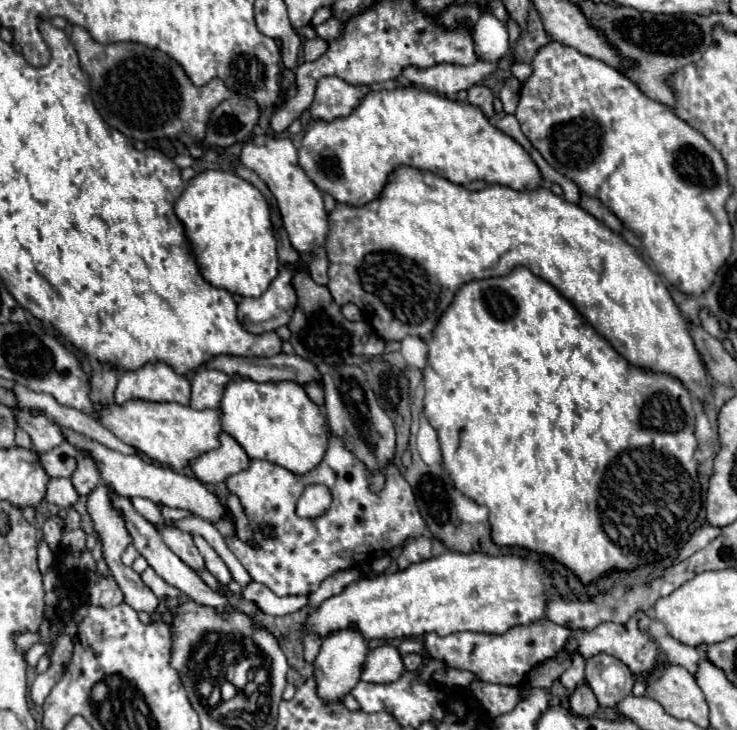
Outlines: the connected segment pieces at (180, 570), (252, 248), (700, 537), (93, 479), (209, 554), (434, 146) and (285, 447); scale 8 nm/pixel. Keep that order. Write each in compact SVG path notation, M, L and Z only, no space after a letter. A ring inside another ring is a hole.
M115 494L115 498L113 498L113 504L123 512L123 516L125 516L125 520L127 520L127 530L129 530L129 534L133 536L133 546L137 548L137 552L143 556L143 558L147 558L147 562L149 562L149 566L167 582L167 584L171 584L171 586L175 586L175 588L179 588L183 594L187 594L191 600L195 600L197 604L203 604L203 606L213 606L213 608L217 608L217 612L225 612L225 610L231 610L231 606L229 606L229 602L227 602L227 598L223 596L223 594L219 594L219 592L213 592L199 576L197 576L197 572L193 572L187 564L183 564L171 550L169 550L169 546L161 540L161 536L159 536L159 532L155 530L155 526L151 524L151 522L147 522L143 516L139 516L135 510L133 510L133 506L131 506L131 502L129 502L129 498L125 498L125 496L117 496Z
M205 170L189 180L175 202L175 214L185 226L203 278L215 288L257 298L277 276L279 258L269 222L269 206L263 194L247 180L233 172Z
M703 524L703 526L691 536L691 540L687 540L687 542L683 544L683 548L679 550L679 556L677 556L673 562L679 562L679 560L689 558L693 552L705 548L705 546L707 546L711 540L715 540L719 534L721 534L721 528L713 528L711 524Z
M77 452L77 468L71 476L71 482L73 482L75 490L83 496L87 496L101 482L97 464L93 464L93 460L89 460L89 456L85 456L85 452Z
M193 534L193 542L195 542L195 546L199 548L199 552L203 554L203 558L205 558L205 564L207 564L207 570L221 582L221 584L227 584L229 580L232 580L231 572L229 572L229 568L225 566L225 562L217 556L217 552L205 542L205 538L203 536L197 536L197 534Z
M415 86L377 92L371 90L349 116L337 118L329 124L321 120L315 122L299 148L299 164L319 190L331 194L341 204L369 204L369 200L377 200L377 192L385 188L389 172L401 164L409 164L425 172L435 172L459 186L483 180L487 184L501 184L525 192L537 190L543 184L543 176L527 150L511 136L491 126L477 106L463 106L455 100L447 100L439 94L425 92Z
M233 378L221 400L223 432L233 436L249 458L269 460L297 476L317 468L329 448L329 426L323 410L293 382L253 382Z

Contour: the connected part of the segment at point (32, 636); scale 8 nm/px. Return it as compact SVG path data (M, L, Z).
M15 632L13 634L13 642L17 644L17 650L21 652L21 654L27 654L29 652L29 648L35 644L35 642L39 642L39 632Z

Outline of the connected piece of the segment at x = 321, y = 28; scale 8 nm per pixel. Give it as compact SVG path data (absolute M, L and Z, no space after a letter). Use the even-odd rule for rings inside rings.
M332 17L323 24L314 27L317 35L327 42L338 38L343 30L344 23Z

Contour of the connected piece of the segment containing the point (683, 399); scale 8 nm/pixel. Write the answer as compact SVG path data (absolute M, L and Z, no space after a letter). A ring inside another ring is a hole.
M519 266L515 268L513 272L509 272L507 276L499 276L499 278L487 278L487 280L473 280L465 286L459 288L459 292L455 294L455 300L451 302L451 306L445 310L445 314L441 316L441 320L437 322L435 330L433 330L433 338L427 342L429 346L429 360L427 360L427 366L425 366L425 416L429 420L429 424L439 432L439 442L441 442L441 450L443 450L443 466L451 472L451 478L455 482L455 488L461 490L467 498L475 500L477 504L481 506L487 506L489 508L489 524L491 524L491 538L497 546L511 546L511 548L525 548L525 550L531 550L531 552L537 552L537 554L547 554L551 556L555 562L563 564L567 570L571 570L583 584L591 584L595 582L597 578L605 576L607 572L613 572L613 570L619 570L619 572L631 572L639 566L649 566L649 564L657 564L661 560L669 560L673 556L677 556L677 548L681 544L681 536L687 534L689 526L697 520L699 516L699 510L701 510L701 484L699 484L699 478L697 478L697 460L695 460L695 448L697 448L697 442L695 442L695 436L693 436L693 430L695 430L695 412L693 412L693 404L691 404L691 394L683 388L683 384L671 376L665 376L665 374L653 374L653 372L645 372L645 370L639 370L635 366L631 366L621 354L617 354L613 350L613 346L575 310L575 306L565 298L561 296L549 282L537 278L535 274L531 274L527 268ZM453 426L461 426L459 432L455 434L453 432Z

